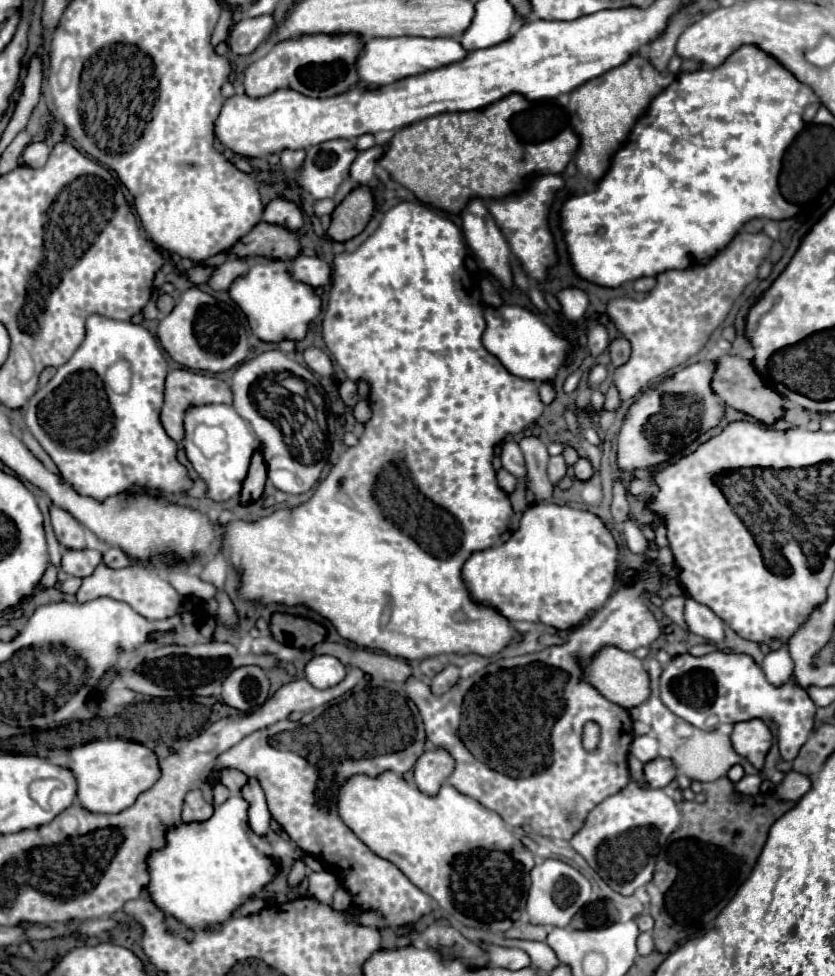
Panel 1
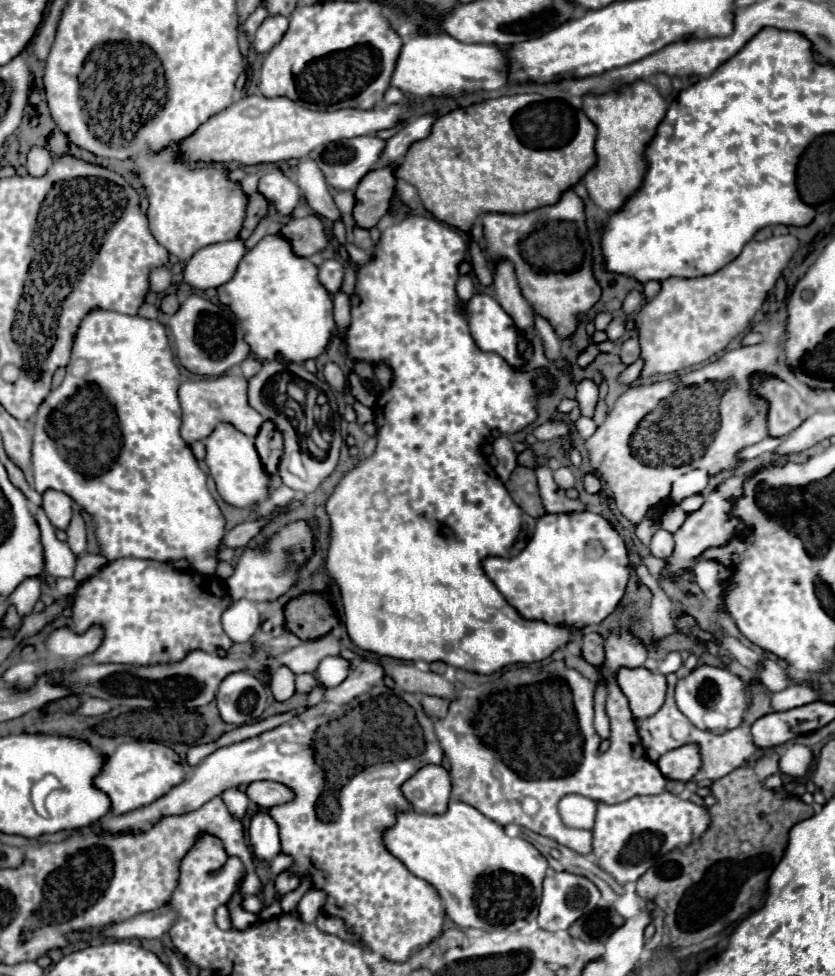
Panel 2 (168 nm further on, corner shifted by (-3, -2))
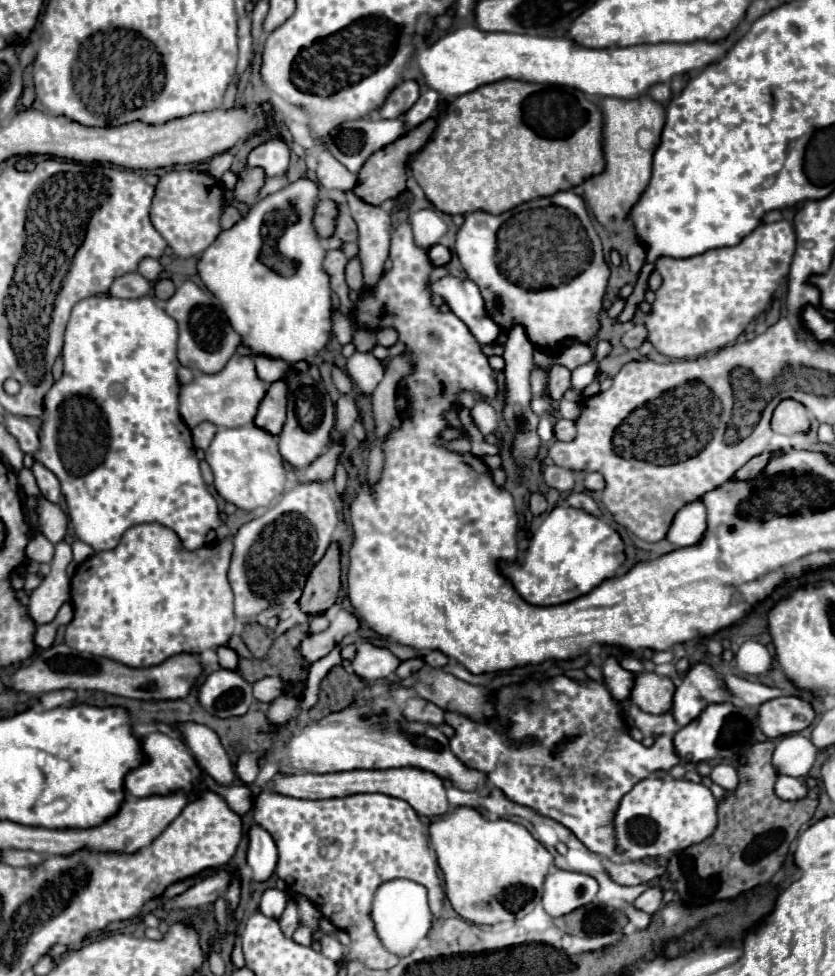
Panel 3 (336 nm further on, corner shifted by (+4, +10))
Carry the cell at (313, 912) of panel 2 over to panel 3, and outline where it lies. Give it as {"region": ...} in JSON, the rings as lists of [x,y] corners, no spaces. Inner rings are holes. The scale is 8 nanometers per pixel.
{"region":[[[289,900],[283,916],[279,918],[279,924],[281,924],[281,930],[285,932],[285,936],[293,936],[297,924],[299,924],[299,910],[297,910],[297,902],[295,900]]]}

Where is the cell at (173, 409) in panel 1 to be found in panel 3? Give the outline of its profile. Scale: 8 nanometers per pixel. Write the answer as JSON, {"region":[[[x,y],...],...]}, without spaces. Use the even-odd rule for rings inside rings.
{"region":[[[235,354],[221,372],[199,374],[189,384],[181,386],[179,414],[189,428],[195,428],[201,422],[211,422],[219,428],[245,426],[253,422],[265,392],[267,392],[267,384],[257,378],[253,356]]]}

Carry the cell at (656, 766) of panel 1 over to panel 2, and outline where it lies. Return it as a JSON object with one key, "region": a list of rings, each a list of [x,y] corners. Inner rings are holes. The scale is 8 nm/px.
{"region":[[[684,744],[680,748],[674,748],[666,754],[662,754],[660,760],[658,760],[658,768],[662,770],[662,774],[666,778],[688,782],[702,768],[698,744]]]}

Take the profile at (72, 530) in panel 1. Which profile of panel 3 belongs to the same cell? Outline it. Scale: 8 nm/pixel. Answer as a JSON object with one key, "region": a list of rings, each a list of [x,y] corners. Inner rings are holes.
{"region":[[[37,462],[33,464],[33,474],[35,474],[35,480],[37,480],[37,486],[39,486],[41,494],[43,494],[49,502],[57,504],[57,502],[61,500],[61,488],[59,488],[57,476],[55,476],[53,472],[49,472],[45,466],[37,464]]]}

